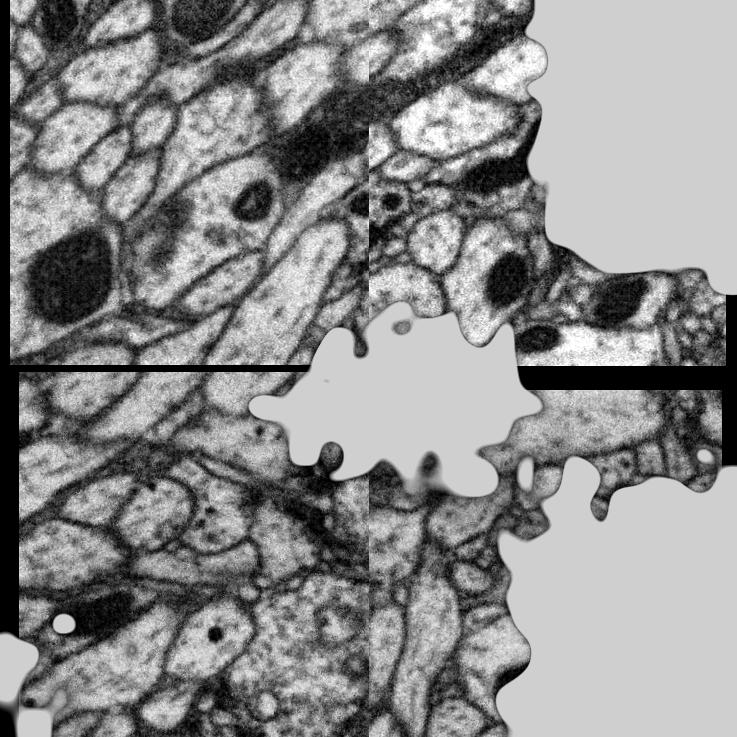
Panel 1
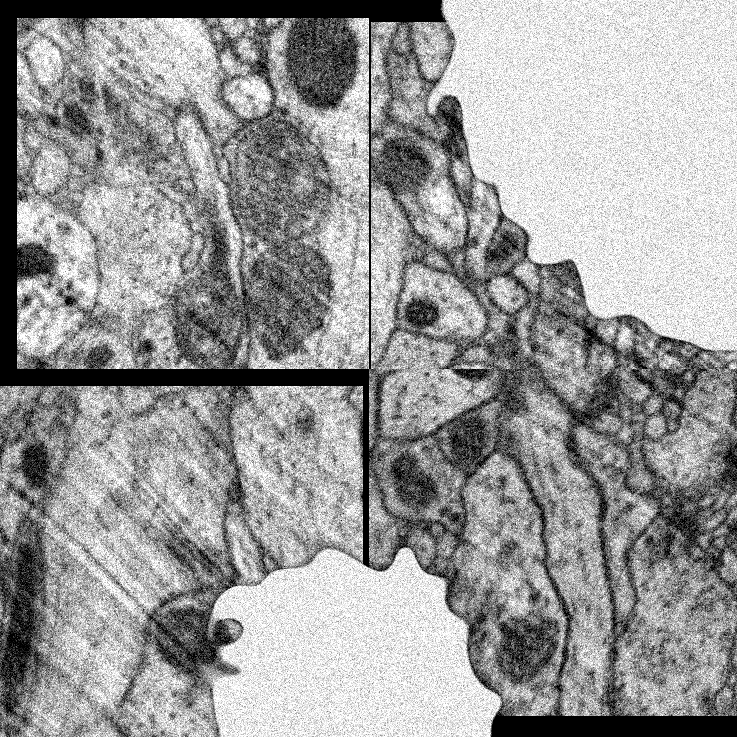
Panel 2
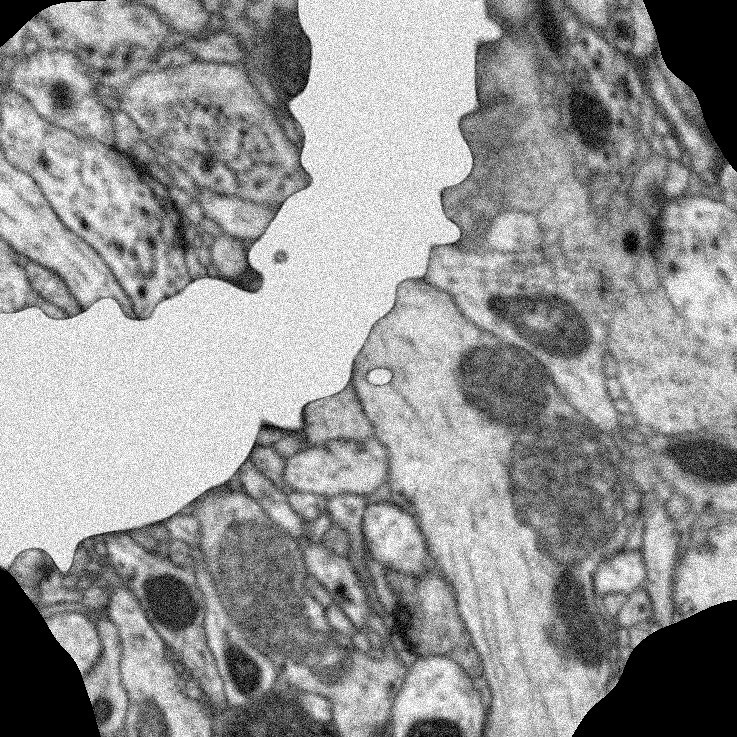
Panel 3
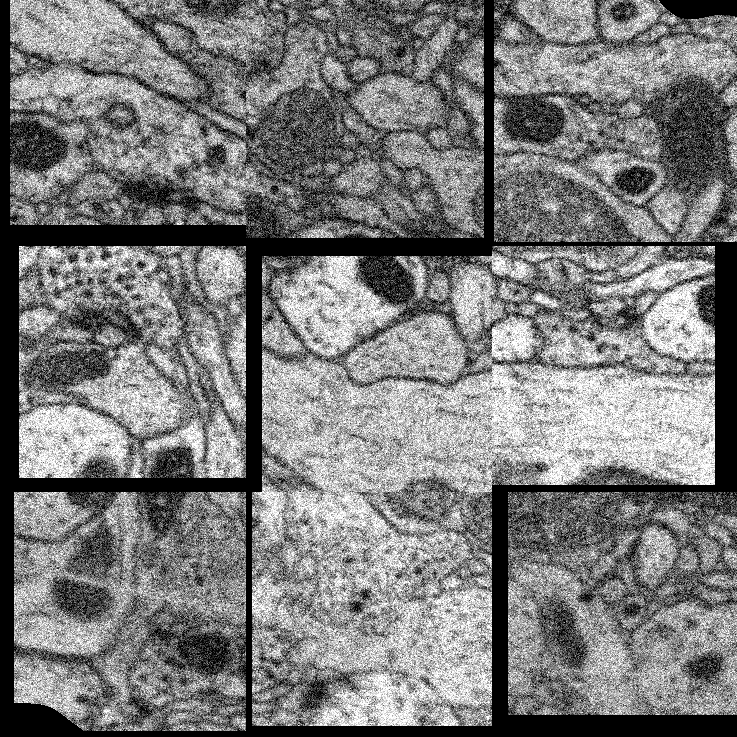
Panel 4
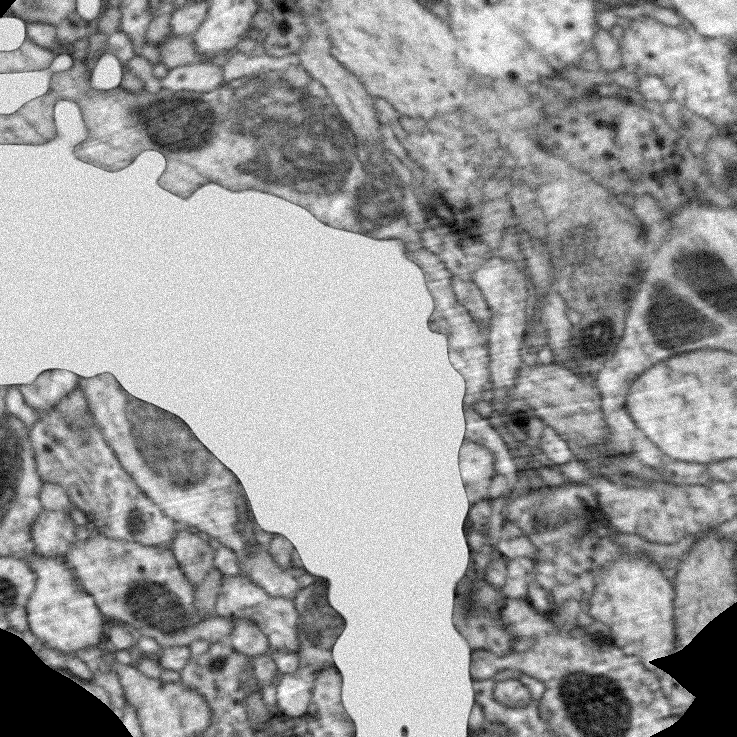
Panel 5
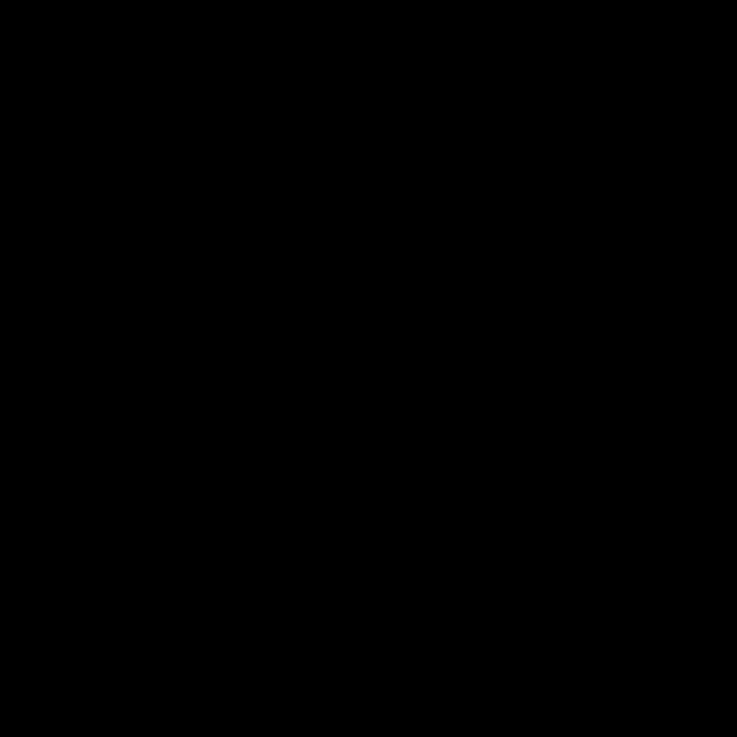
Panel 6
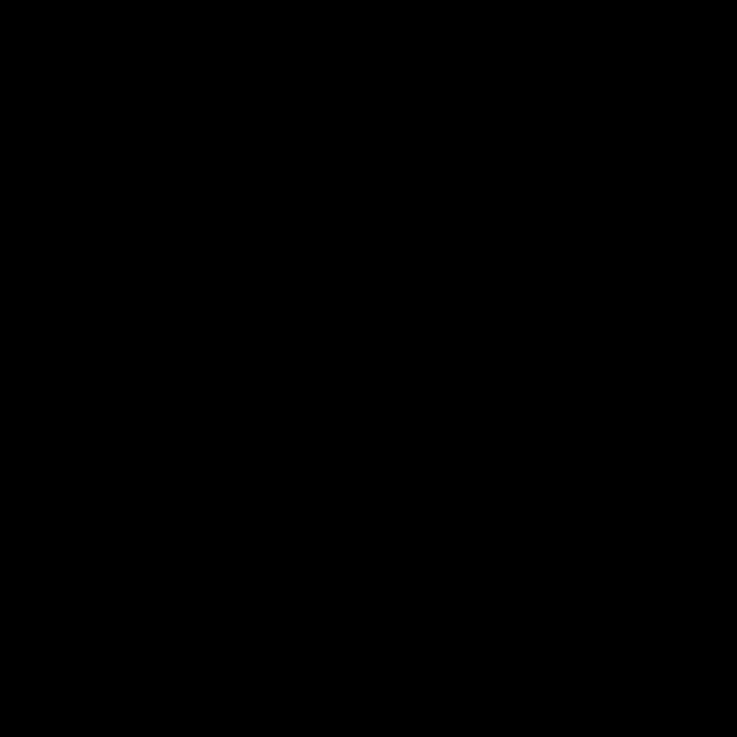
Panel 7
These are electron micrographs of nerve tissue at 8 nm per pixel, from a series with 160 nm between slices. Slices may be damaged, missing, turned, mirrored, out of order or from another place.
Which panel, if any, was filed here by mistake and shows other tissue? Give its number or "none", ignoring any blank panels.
1

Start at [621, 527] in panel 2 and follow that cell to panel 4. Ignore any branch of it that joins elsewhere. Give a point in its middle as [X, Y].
[287, 116]

